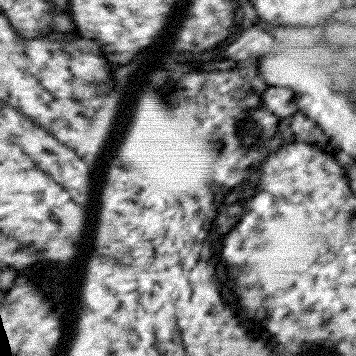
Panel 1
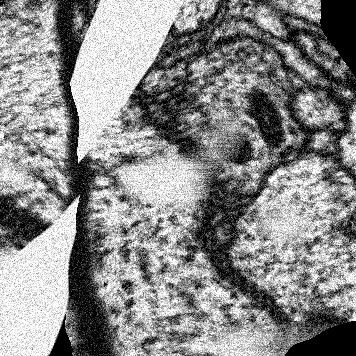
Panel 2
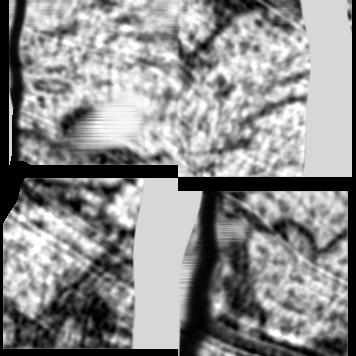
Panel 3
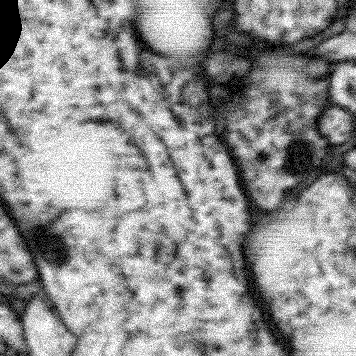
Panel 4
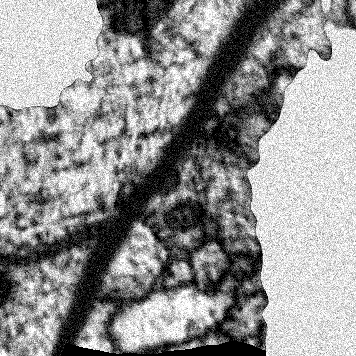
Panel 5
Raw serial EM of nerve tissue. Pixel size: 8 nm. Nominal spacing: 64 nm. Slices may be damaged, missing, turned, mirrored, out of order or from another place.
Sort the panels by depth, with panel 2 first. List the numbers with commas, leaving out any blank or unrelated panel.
2, 5, 1, 4, 3

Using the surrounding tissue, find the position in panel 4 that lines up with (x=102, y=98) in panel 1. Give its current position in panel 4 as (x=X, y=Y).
(x=132, y=40)

